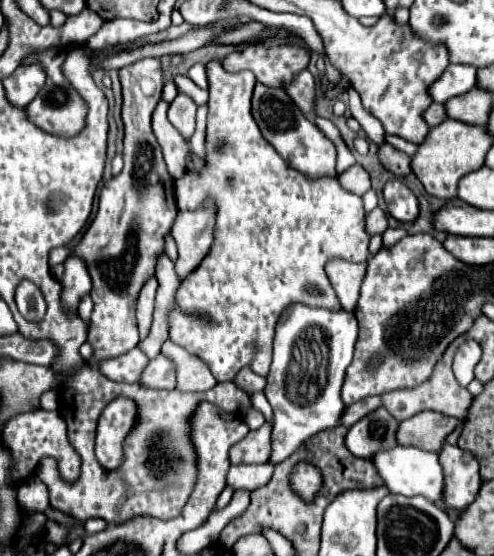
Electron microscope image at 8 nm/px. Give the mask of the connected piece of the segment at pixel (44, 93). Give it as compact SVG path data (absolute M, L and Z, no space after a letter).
M50 49L50 51L42 51L36 53L34 57L38 57L46 69L46 85L44 89L38 93L38 97L34 97L34 101L24 109L26 117L38 125L40 129L48 131L48 133L58 133L58 135L76 135L82 127L84 127L84 117L86 117L86 105L84 101L78 97L78 93L64 81L62 77L62 63L66 53Z

